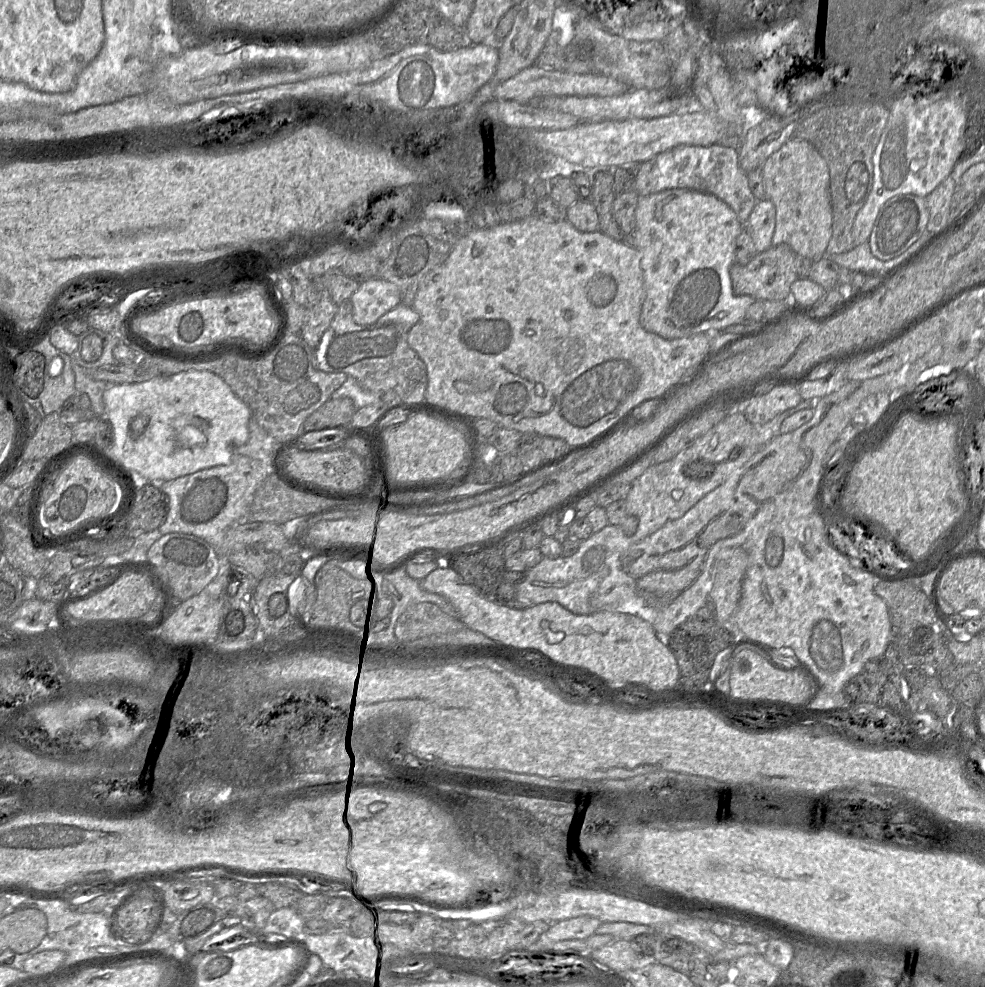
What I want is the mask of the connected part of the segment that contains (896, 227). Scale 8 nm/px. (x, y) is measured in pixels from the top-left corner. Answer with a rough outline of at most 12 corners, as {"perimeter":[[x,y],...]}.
{"perimeter":[[904,194],[880,209],[868,239],[890,260],[927,229],[925,197]]}

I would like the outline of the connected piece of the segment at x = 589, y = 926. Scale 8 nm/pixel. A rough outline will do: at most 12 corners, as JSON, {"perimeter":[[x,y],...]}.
{"perimeter":[[580,916],[551,924],[556,942],[586,940],[602,923]]}

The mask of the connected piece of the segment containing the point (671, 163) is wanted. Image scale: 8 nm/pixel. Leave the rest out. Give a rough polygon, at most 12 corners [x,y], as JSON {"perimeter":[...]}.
{"perimeter":[[680,145],[641,163],[639,196],[715,195],[743,225],[757,202],[738,149]]}

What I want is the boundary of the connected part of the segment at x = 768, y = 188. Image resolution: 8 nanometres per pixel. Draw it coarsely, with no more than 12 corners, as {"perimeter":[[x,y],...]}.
{"perimeter":[[790,139],[762,165],[772,245],[818,261],[832,235],[828,164]]}

